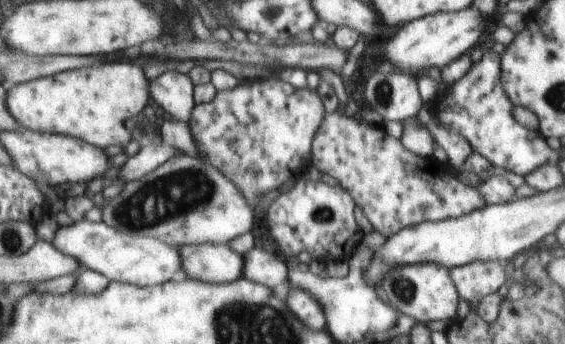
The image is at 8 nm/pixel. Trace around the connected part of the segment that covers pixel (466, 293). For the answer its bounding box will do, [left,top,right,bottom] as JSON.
[449,260,504,308]

